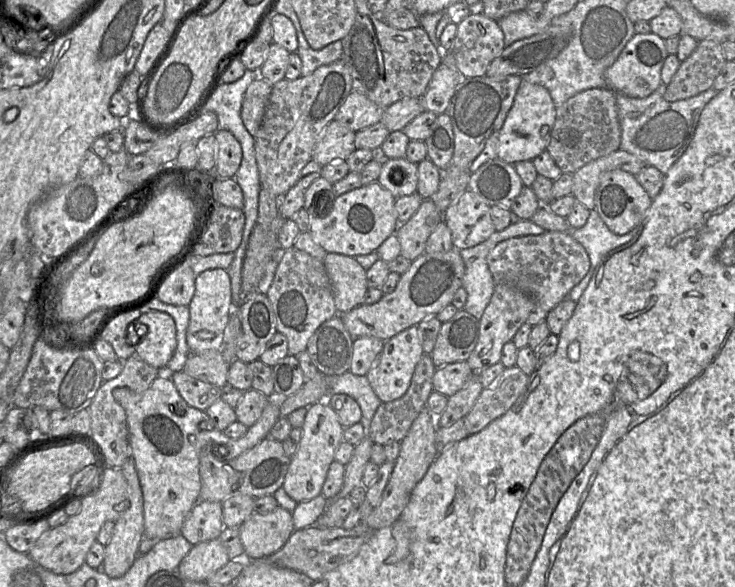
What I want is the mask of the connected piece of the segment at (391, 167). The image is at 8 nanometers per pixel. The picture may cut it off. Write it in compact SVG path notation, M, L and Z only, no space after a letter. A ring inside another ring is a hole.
M404 158L387 159L377 182L389 190L395 198L417 192L418 164Z

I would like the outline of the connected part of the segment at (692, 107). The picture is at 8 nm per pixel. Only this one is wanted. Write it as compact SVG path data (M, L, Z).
M660 84L651 95L645 98L631 98L616 94L621 127L620 150L637 156L646 166L657 168L663 175L667 174L685 152L694 137L702 110L718 93L711 87L694 97L668 102L663 97L666 86Z

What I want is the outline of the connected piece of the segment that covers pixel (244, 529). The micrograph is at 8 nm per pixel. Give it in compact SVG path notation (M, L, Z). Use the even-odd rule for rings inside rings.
M280 506L267 514L251 514L239 527L244 557L267 558L280 550L294 531L292 513Z

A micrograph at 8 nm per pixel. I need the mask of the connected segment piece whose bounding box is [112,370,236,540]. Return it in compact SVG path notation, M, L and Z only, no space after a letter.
M159 370L158 377L152 382L151 386L142 393L136 393L126 387L120 387L115 388L112 391L112 395L115 399L115 401L125 410L126 418L127 418L127 425L128 425L128 432L129 432L129 445L130 445L130 458L133 459L140 486L142 489L142 495L144 500L143 505L143 512L144 512L144 536L153 539L153 540L162 540L167 537L172 537L174 535L180 534L181 527L183 525L183 522L193 506L199 502L199 494L201 490L201 479L199 475L199 456L201 451L208 445L213 445L213 448L216 449L216 451L221 451L224 449L225 452L228 452L226 454L226 460L230 460L236 457L233 457L233 453L230 451L228 447L225 446L225 443L227 440L230 440L231 438L226 436L222 431L219 431L218 429L212 429L212 430L201 430L199 425L202 421L211 421L210 417L206 414L205 411L201 411L199 409L193 408L189 406L185 400L181 397L178 390L176 389L173 381L171 380L171 373L172 371L164 371Z

